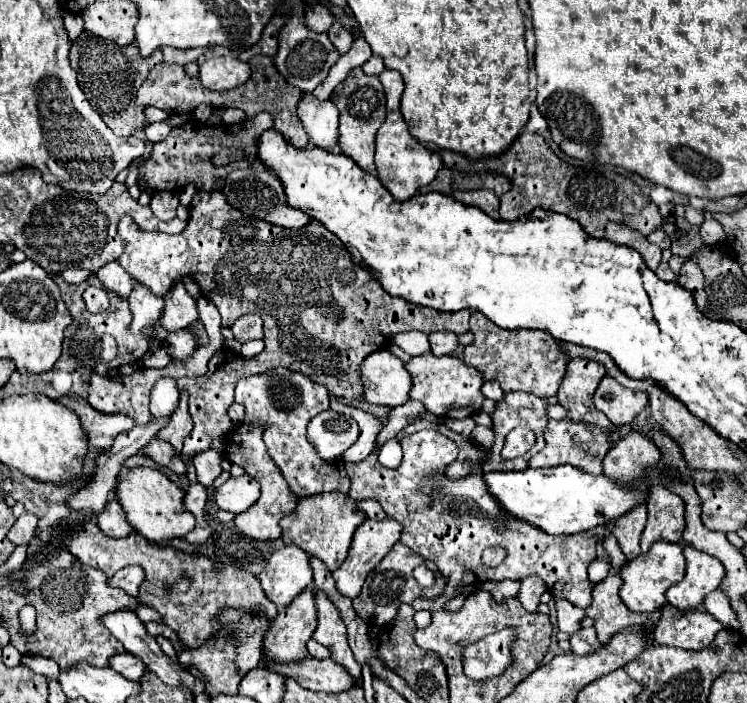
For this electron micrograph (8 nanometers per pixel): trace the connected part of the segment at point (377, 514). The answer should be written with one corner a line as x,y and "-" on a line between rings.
359,500
357,504
359,504
359,508
361,508
369,518
373,518
373,520
385,520
385,518
387,518
385,510
381,508
381,504
379,504
377,500

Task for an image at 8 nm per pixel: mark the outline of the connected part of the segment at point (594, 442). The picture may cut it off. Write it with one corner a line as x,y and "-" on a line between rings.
549,420
545,428
545,448
531,456
529,468
551,468
559,464
571,464
587,474
601,474
603,458
611,448
611,438
601,428
591,428
585,424
573,424
571,420

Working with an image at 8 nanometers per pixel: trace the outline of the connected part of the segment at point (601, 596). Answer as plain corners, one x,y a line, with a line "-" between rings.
611,572
603,582
599,582
593,588
593,602
585,610
585,614
595,620
597,638
601,644
607,644
617,632
629,626
641,626
645,628
647,636
653,636
655,626
651,618
647,614
631,612
619,598
619,588
621,578
615,572

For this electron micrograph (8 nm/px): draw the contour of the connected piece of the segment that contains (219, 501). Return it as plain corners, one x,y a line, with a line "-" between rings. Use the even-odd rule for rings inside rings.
243,474
239,478
229,478
223,486
215,490
215,504
221,510
241,514
251,504
257,502
257,496
259,496
259,484

